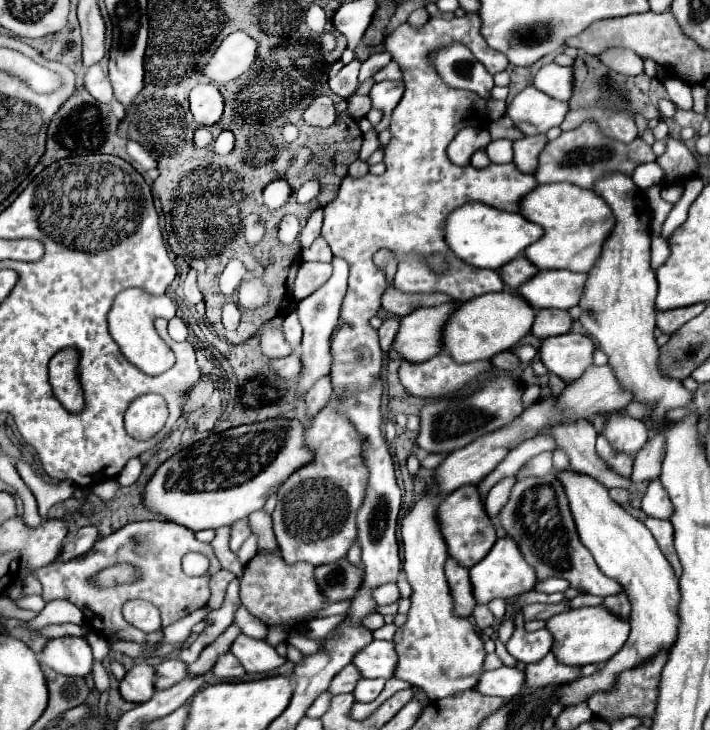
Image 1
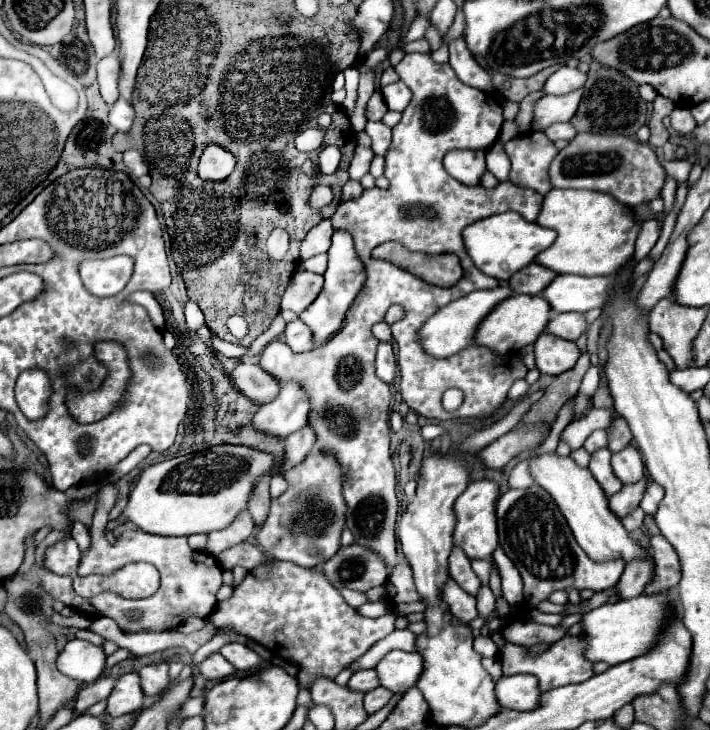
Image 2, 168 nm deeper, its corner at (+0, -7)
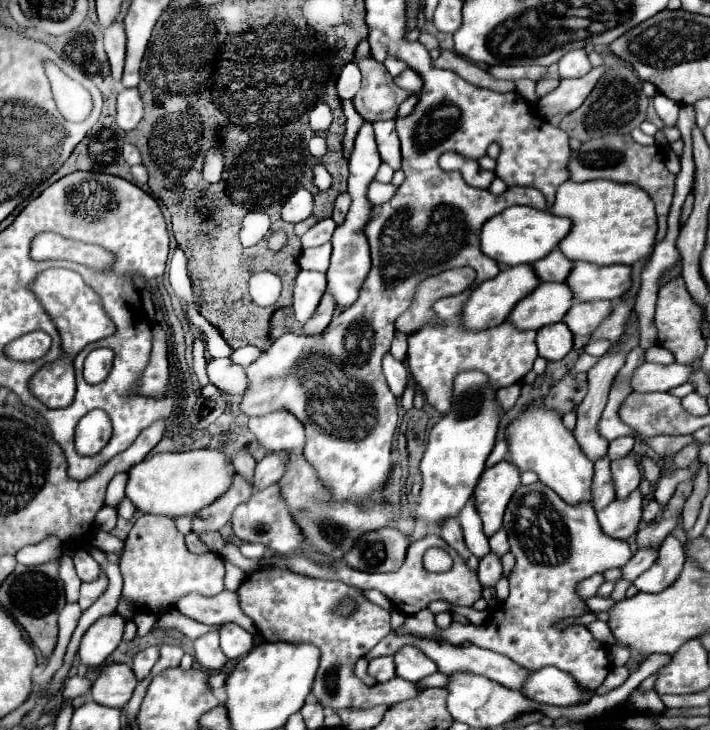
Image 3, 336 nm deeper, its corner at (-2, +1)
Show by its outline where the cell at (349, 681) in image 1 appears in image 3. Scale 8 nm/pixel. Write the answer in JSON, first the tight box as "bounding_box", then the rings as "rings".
{"bounding_box":[369,656,395,682],"rings":[[[391,656],[375,658],[369,662],[369,676],[373,676],[377,682],[387,682],[395,676],[395,664]]]}

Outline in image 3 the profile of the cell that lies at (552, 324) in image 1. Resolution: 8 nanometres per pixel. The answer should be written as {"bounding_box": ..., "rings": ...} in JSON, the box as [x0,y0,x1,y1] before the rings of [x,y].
{"bounding_box":[563,300,613,334],"rings":[[[603,300],[603,302],[575,302],[569,312],[565,314],[563,322],[573,334],[591,334],[603,318],[609,316],[613,310],[613,304]]]}

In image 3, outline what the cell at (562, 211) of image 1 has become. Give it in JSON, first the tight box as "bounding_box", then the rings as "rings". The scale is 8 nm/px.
{"bounding_box":[551,180,657,266],"rings":[[[591,180],[591,182],[563,182],[557,188],[557,198],[551,208],[553,214],[573,220],[573,228],[565,240],[561,240],[559,250],[573,262],[591,262],[597,266],[607,264],[635,264],[647,258],[655,246],[657,216],[655,204],[647,192],[633,184],[619,184],[611,180]]]}

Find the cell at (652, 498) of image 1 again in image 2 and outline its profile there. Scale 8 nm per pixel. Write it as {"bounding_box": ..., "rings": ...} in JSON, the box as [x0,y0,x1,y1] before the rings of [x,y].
{"bounding_box":[641,480,663,514],"rings":[[[647,480],[647,490],[641,500],[641,508],[645,510],[645,514],[655,514],[661,498],[663,498],[663,488],[655,480]]]}

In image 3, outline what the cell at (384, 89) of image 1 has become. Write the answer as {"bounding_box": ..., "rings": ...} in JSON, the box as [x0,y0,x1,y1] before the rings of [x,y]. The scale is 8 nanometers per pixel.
{"bounding_box":[395,68,423,96],"rings":[[[407,68],[403,74],[399,74],[399,76],[395,78],[395,84],[397,84],[399,88],[409,90],[413,96],[417,96],[417,94],[421,92],[421,86],[423,86],[423,82],[421,82],[419,74],[417,74],[417,72],[413,72],[411,68]]]}

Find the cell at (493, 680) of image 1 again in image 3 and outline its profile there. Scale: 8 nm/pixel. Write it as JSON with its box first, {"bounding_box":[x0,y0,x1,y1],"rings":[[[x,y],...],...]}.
{"bounding_box":[521,666,591,706],"rings":[[[549,666],[537,672],[529,672],[521,692],[523,696],[529,696],[539,704],[553,706],[573,706],[587,702],[591,698],[591,694],[581,690],[579,684],[569,674]]]}

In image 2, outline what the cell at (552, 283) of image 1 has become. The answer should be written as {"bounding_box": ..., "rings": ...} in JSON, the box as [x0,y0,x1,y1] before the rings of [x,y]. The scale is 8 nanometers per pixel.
{"bounding_box":[541,274,611,312],"rings":[[[559,274],[541,296],[549,300],[555,312],[587,312],[603,308],[609,290],[611,280],[607,276],[585,278],[577,274]]]}

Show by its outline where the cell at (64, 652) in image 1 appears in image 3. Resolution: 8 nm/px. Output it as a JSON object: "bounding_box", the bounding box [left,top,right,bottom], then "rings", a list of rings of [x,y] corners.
{"bounding_box":[79,614,125,666],"rings":[[[119,614],[105,616],[97,620],[81,638],[79,660],[85,666],[101,666],[105,658],[119,646],[123,636],[125,620]]]}

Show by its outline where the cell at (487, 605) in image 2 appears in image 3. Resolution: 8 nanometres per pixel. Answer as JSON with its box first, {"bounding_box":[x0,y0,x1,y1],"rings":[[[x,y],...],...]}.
{"bounding_box":[477,554,501,588],"rings":[[[487,554],[479,562],[477,576],[479,576],[479,582],[483,588],[495,588],[495,584],[501,578],[501,560],[495,554]]]}

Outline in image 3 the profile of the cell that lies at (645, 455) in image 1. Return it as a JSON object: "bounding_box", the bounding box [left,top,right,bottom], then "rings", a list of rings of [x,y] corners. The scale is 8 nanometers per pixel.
{"bounding_box":[597,488,643,540],"rings":[[[641,488],[633,490],[625,500],[613,500],[607,508],[597,512],[601,530],[607,536],[627,540],[631,534],[637,532],[639,516],[641,516],[641,502],[643,502]]]}

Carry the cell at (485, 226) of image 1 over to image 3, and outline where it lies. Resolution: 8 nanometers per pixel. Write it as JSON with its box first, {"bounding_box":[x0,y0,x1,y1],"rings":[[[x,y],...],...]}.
{"bounding_box":[481,206,571,266],"rings":[[[511,206],[483,224],[481,252],[485,256],[489,256],[491,260],[505,264],[505,266],[529,264],[529,262],[535,262],[535,260],[547,256],[553,248],[557,248],[559,240],[569,230],[571,230],[569,218],[561,218],[561,216],[555,216],[551,212],[535,210],[531,206]]]}

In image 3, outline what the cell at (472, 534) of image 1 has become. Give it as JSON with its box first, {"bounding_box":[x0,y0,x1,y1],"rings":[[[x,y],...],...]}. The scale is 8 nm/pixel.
{"bounding_box":[473,460,519,538],"rings":[[[505,460],[481,474],[473,492],[473,502],[477,514],[481,516],[483,532],[487,538],[491,538],[501,528],[505,506],[519,484],[519,470]]]}

